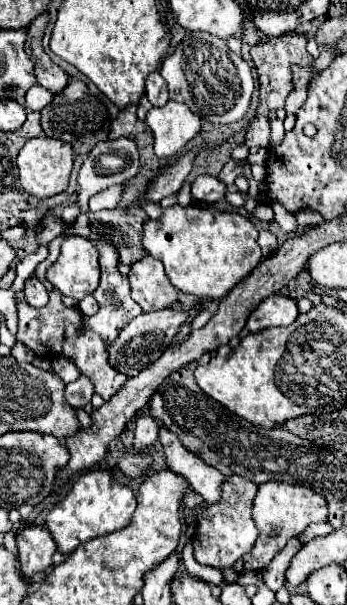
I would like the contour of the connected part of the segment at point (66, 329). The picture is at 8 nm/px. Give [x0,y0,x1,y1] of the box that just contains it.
[18,290,126,400]

